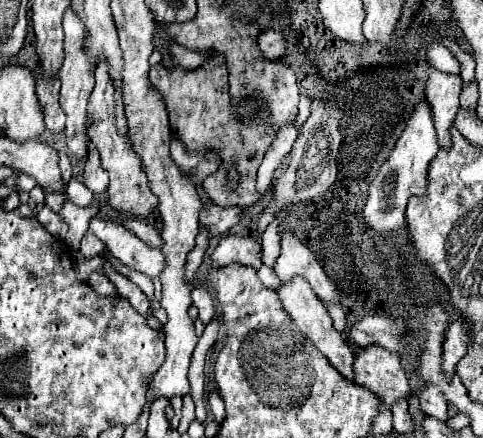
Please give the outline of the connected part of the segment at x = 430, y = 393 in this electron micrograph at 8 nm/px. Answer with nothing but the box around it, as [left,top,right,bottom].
[420,385,448,421]

